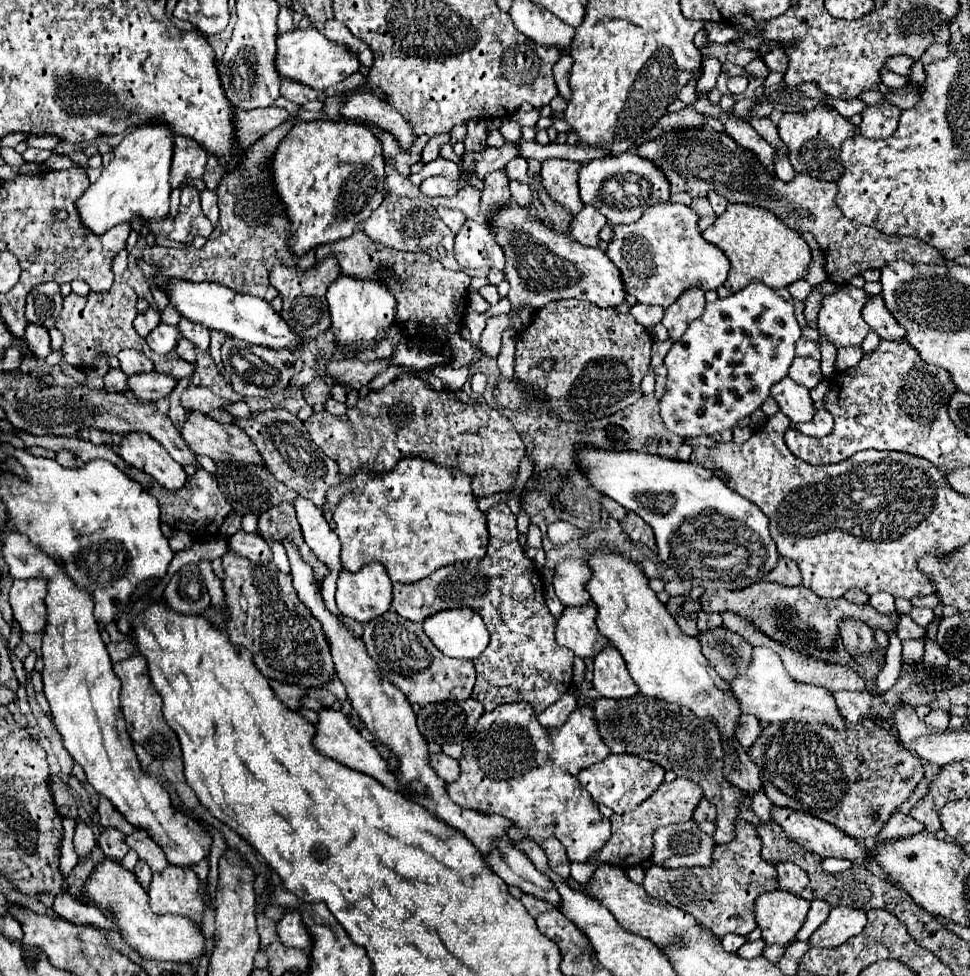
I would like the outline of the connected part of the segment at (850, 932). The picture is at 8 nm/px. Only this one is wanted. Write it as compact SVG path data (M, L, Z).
M835 906L823 926L819 926L813 936L809 938L811 946L825 946L835 948L853 938L855 934L863 932L867 924L867 914L861 908L851 906Z

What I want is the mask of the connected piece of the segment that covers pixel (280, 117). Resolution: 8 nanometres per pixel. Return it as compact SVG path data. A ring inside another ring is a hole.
M267 106L267 108L255 108L255 110L247 110L247 112L237 112L235 114L237 142L239 142L241 148L243 146L251 146L259 138L263 138L263 134L269 134L273 128L281 126L283 122L289 122L289 120L307 122L307 120L319 120L319 118L325 118L325 114L323 112L315 114L315 112L299 108L291 116L291 112L287 112L285 108L277 108L277 106Z

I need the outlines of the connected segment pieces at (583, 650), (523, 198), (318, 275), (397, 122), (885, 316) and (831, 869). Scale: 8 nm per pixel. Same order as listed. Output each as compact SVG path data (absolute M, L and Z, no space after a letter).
M595 604L565 608L563 616L557 620L557 642L569 650L573 650L579 658L595 658L601 650L609 646L609 642L599 634L595 626L597 610Z
M509 182L509 190L511 190L511 198L519 204L519 206L527 206L529 204L529 186L523 182Z
M327 258L325 262L321 262L321 264L317 264L307 271L297 270L297 268L291 268L291 266L275 266L271 270L271 286L283 298L281 318L305 342L315 340L317 336L321 336L323 332L329 330L331 320L329 320L329 308L327 308L325 292L327 292L329 284L339 278L339 274L341 274L341 270L339 270L339 264L337 264L335 258Z
M355 92L347 96L347 102L343 104L341 112L345 118L361 118L391 132L399 140L403 150L411 148L413 144L413 130L401 118L401 114L393 110L383 98L377 98L371 92Z
M873 296L867 302L867 306L863 308L863 318L871 326L871 330L877 332L879 338L883 338L883 340L899 342L899 340L905 338L903 326L891 316L891 312L887 310L881 296Z
M825 858L825 860L821 862L821 866L823 866L825 872L835 874L835 872L847 870L847 868L851 866L851 862L849 862L849 860L843 860L843 858Z

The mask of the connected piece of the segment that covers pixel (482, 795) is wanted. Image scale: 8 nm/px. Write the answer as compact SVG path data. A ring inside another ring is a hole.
M527 702L503 704L491 712L485 712L479 718L475 732L479 734L465 742L465 752L463 758L459 760L461 776L453 784L447 784L447 794L453 802L457 802L463 808L479 812L495 812L513 820L515 824L519 824L519 828L511 830L513 838L527 834L537 844L541 844L549 836L555 836L565 846L569 860L575 862L587 862L587 858L609 840L611 836L609 818L601 816L597 802L591 798L591 794L587 794L587 790L577 780L581 768L591 766L609 754L609 748L599 738L597 724L589 708L577 708L565 724L553 730L545 730L537 722L531 704Z

